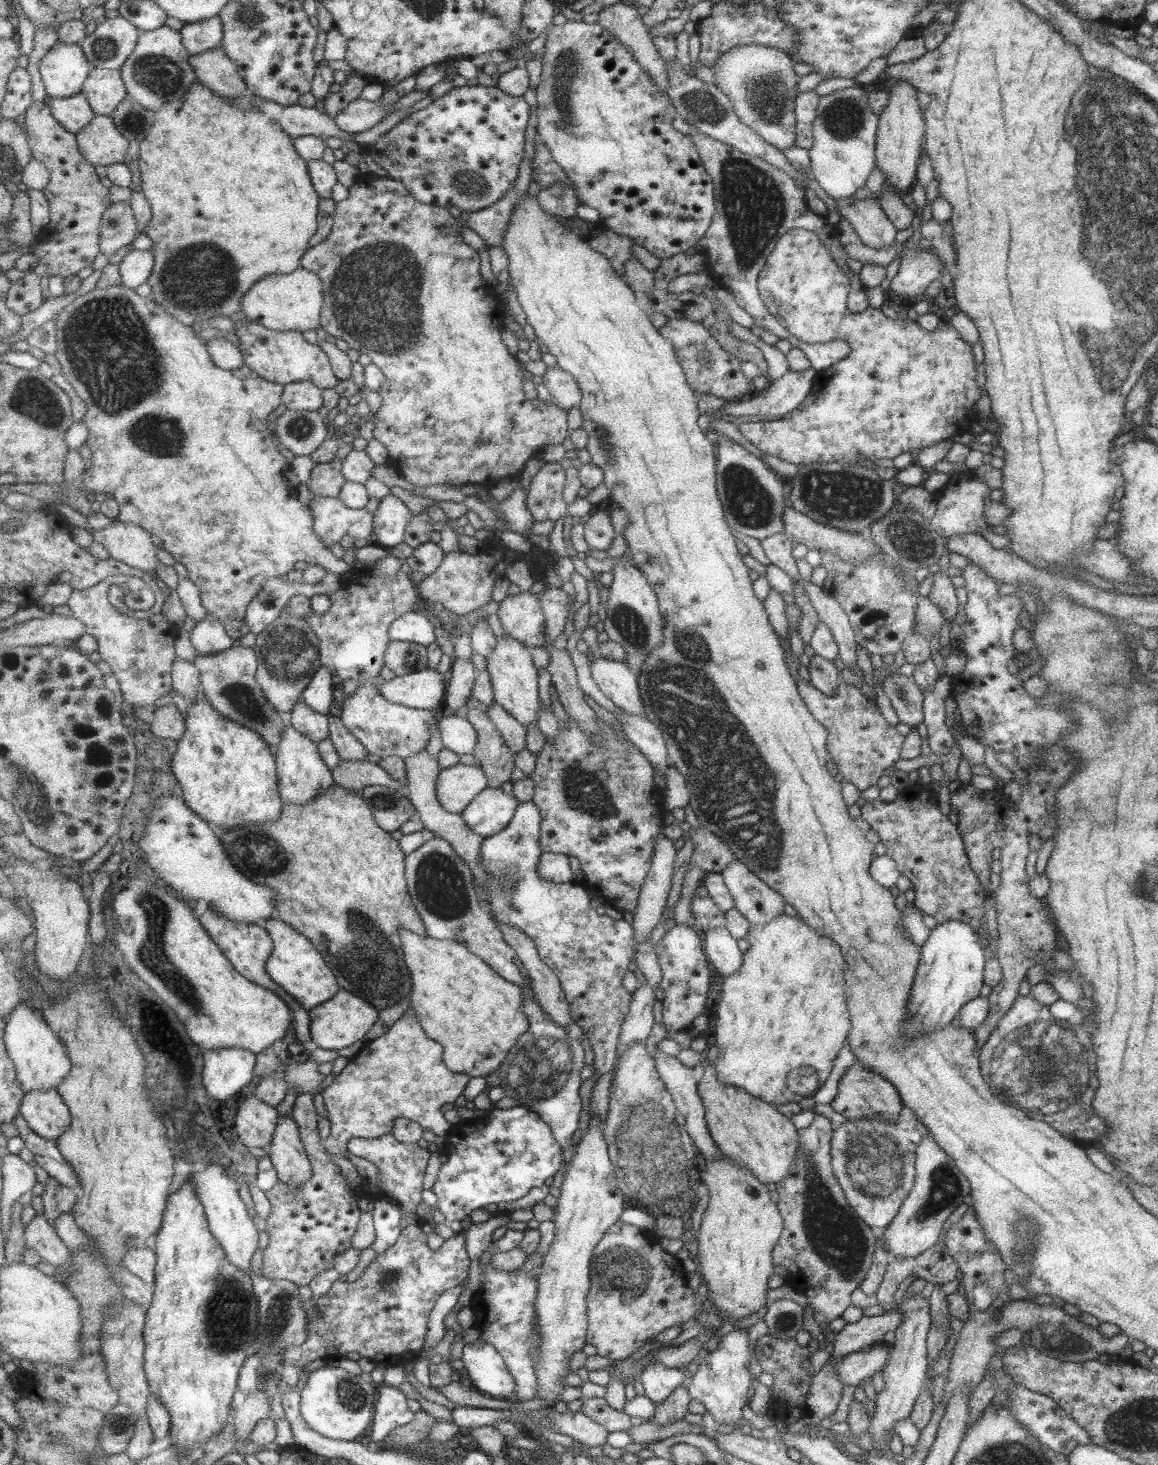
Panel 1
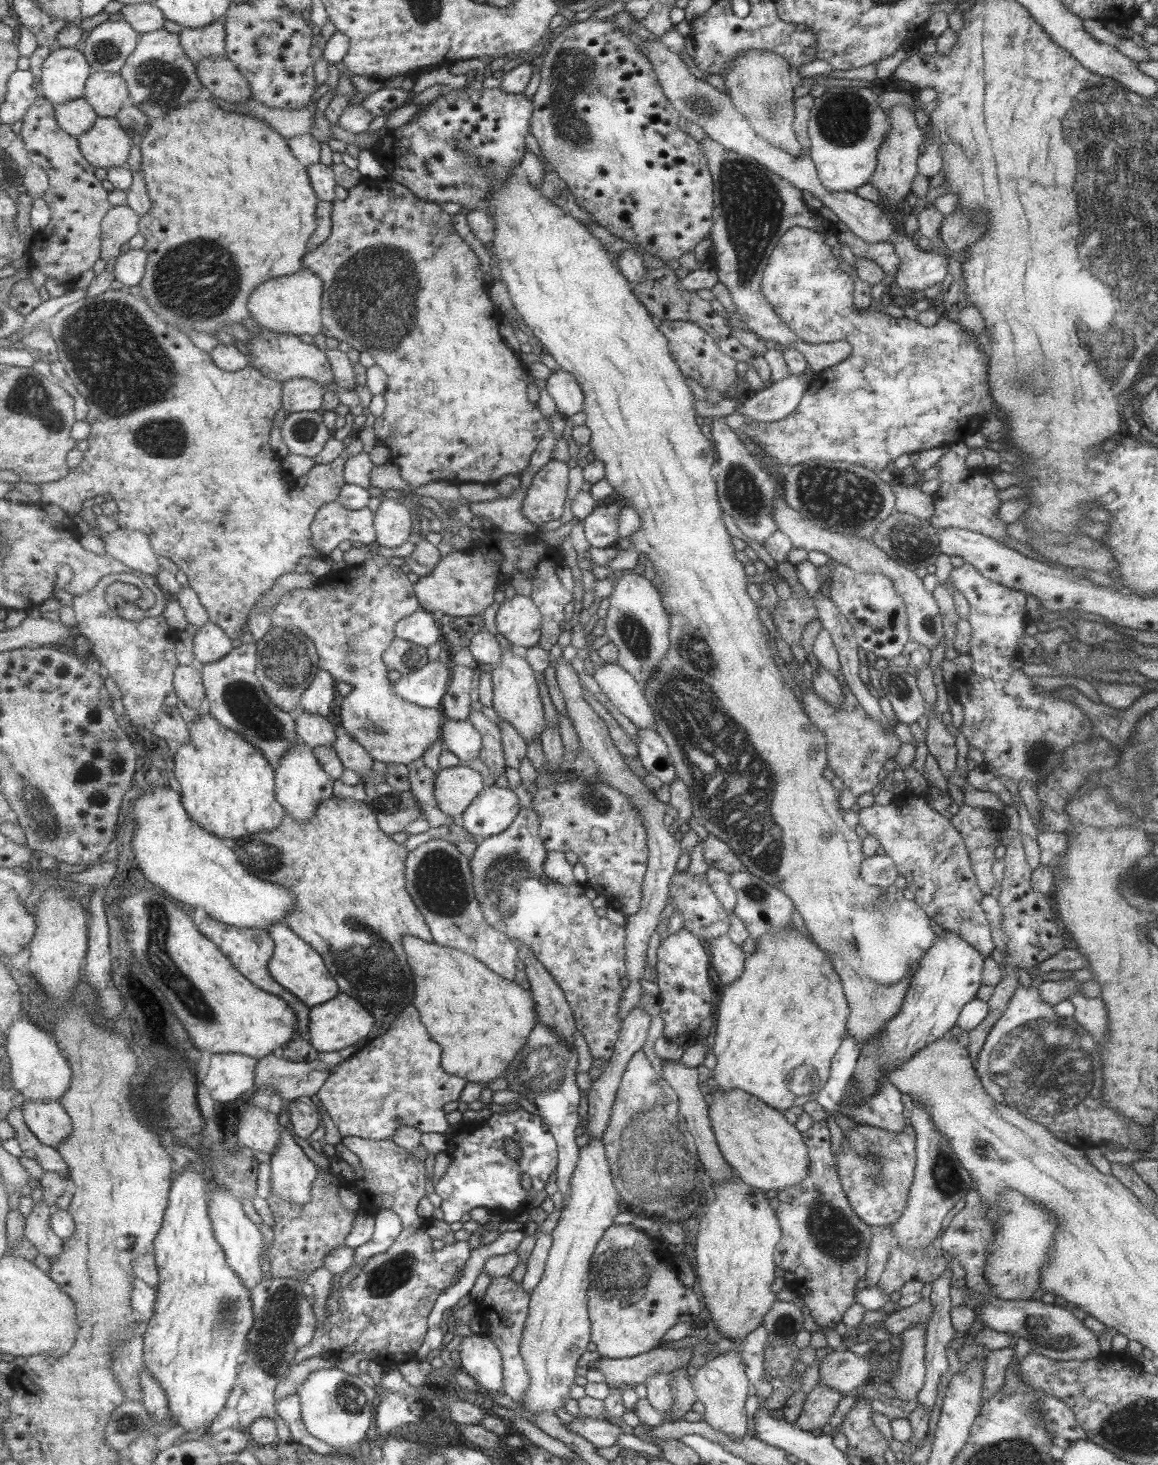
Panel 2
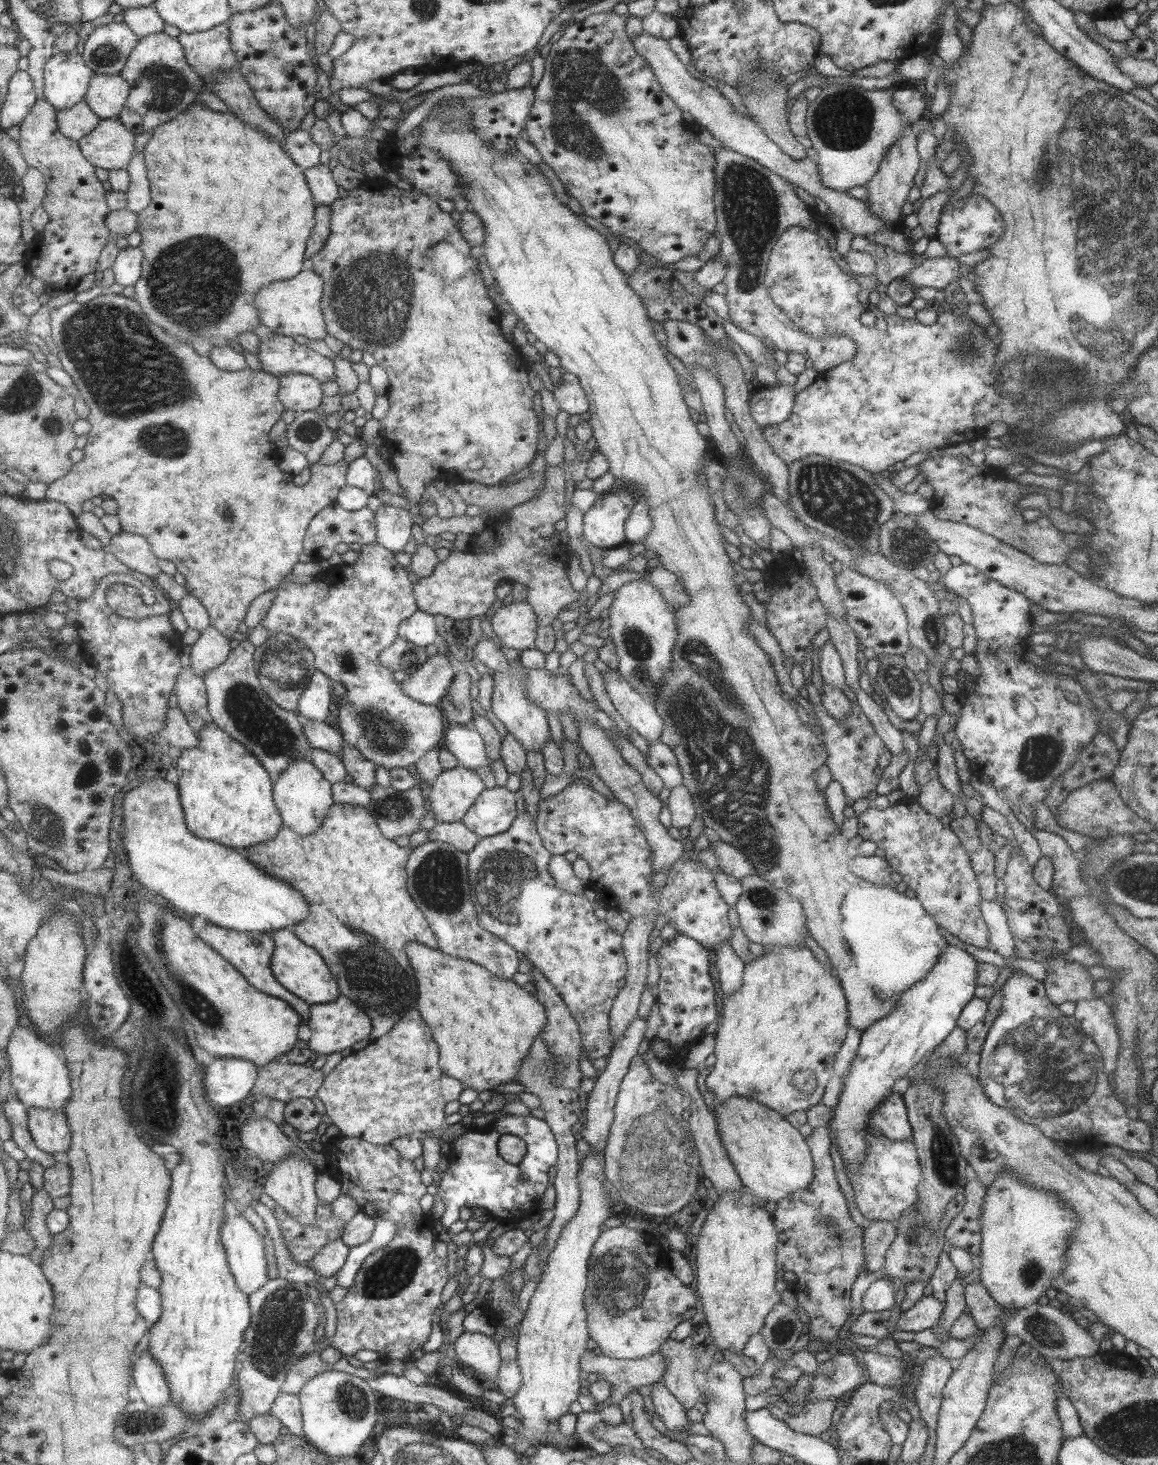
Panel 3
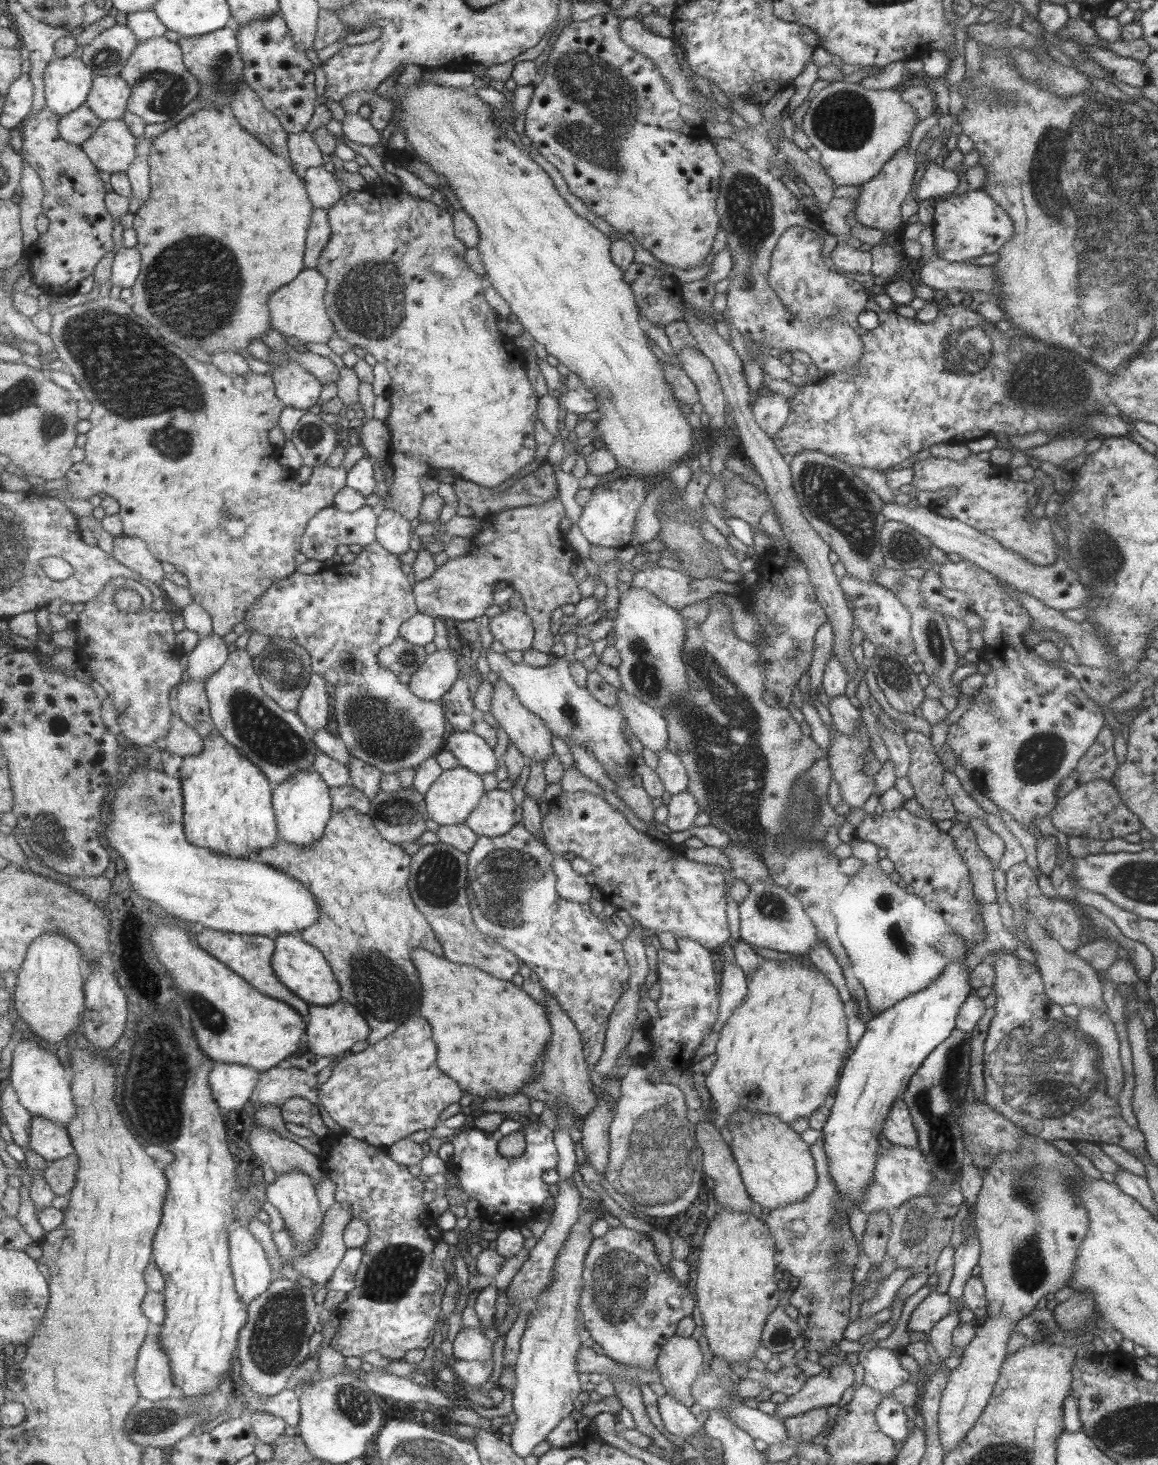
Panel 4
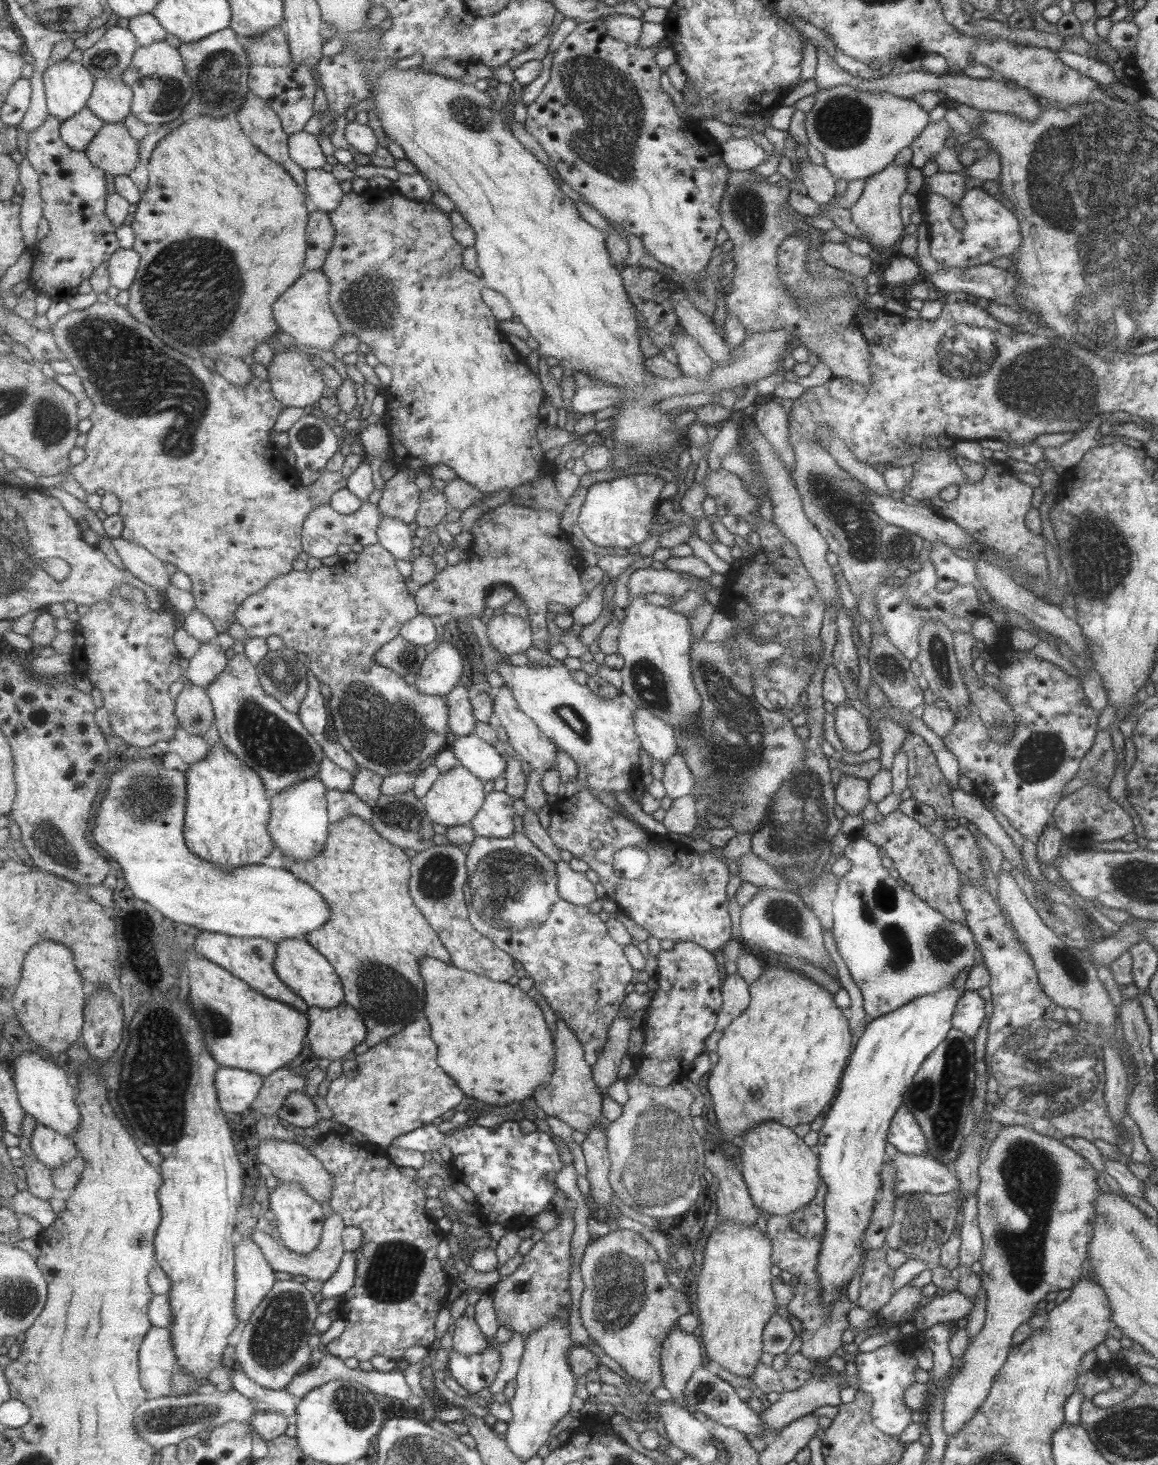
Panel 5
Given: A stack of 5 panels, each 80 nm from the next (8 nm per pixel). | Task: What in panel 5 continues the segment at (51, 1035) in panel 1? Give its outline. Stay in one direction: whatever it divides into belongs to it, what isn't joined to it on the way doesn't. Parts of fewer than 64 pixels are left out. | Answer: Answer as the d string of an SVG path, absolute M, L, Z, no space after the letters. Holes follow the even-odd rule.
M31 1051L23 1052L17 1057L14 1066L14 1079L21 1106L38 1123L73 1139L74 1134L80 1130L82 1114L80 1106L76 1103L75 1088L69 1084L67 1072L57 1066L55 1060L47 1056L43 1059Z

